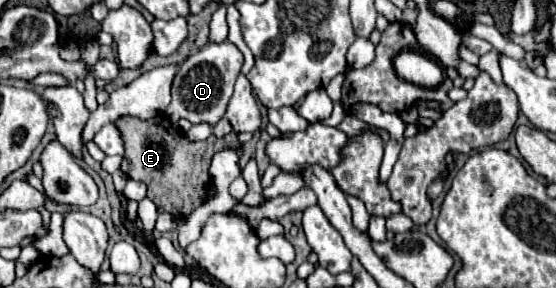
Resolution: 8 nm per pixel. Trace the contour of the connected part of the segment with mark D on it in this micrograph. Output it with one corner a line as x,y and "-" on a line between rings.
229,41
209,43
203,49
195,51
181,63
173,79
173,101
169,103
167,113
175,113
177,119
189,119
191,123
209,121
211,125
215,125
225,115
225,107
233,95
235,77
239,77
241,73
241,65
243,53

